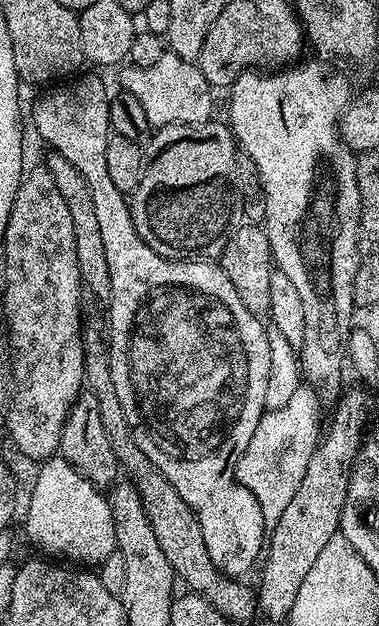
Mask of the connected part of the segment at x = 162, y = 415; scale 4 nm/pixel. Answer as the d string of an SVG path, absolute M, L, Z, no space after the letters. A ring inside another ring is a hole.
M82 81L81 84L70 85L69 89L62 89L62 92L43 92L43 97L34 105L34 129L50 144L49 148L53 152L59 153L68 163L72 163L72 167L76 167L76 171L80 171L80 175L84 177L84 183L88 183L92 203L96 205L96 220L100 227L100 235L104 238L104 255L108 259L108 275L110 276L110 296L108 298L108 304L110 304L110 341L108 340L110 370L112 371L116 399L120 399L120 407L124 407L124 415L128 419L130 434L136 439L140 451L144 451L144 455L148 455L148 459L161 471L164 479L168 479L168 483L172 483L172 487L176 487L180 499L184 499L184 503L188 503L188 507L193 509L195 515L198 516L198 522L204 535L204 547L208 547L208 559L212 559L214 566L225 577L242 579L245 578L245 573L253 567L254 560L256 560L256 565L259 558L263 556L264 546L268 541L268 530L260 503L253 497L252 491L241 487L218 489L222 485L222 481L218 477L224 476L225 473L230 475L235 472L238 458L248 447L248 443L251 442L256 432L257 424L260 423L263 413L267 411L265 392L269 379L269 332L263 318L257 313L248 311L248 307L244 307L244 303L240 303L240 295L236 295L236 287L232 287L232 279L228 279L221 264L210 259L204 261L167 259L149 249L138 238L138 232L132 223L129 200L117 189L116 184L112 183L105 159L106 143L112 133L109 117L110 100L109 96L102 94L102 89L99 88L96 81ZM206 473L211 473L214 477L210 477L206 481Z

